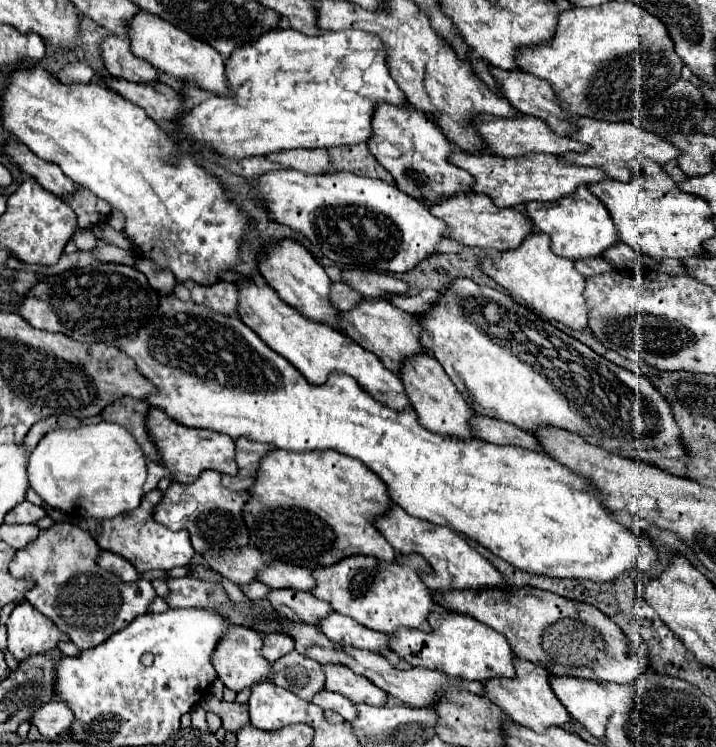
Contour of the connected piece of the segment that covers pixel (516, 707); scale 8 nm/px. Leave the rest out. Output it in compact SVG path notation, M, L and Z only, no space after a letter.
M515 658L515 676L513 678L489 678L483 682L483 692L481 696L491 700L493 704L497 704L513 722L521 724L521 726L529 726L539 730L545 730L549 726L563 726L565 722L569 722L569 712L565 710L565 706L559 702L559 698L553 694L553 690L549 688L549 674L527 662L521 658Z

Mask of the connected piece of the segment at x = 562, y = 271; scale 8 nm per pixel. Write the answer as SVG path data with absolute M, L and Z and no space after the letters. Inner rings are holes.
M531 232L515 250L501 252L499 256L483 256L479 260L479 268L513 298L523 300L547 320L563 322L573 330L587 328L587 304L583 300L585 278L575 270L571 260L551 252L551 242L545 232Z

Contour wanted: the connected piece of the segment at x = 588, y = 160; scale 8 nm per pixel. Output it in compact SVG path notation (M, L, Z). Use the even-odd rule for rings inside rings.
M577 118L573 126L575 126L575 130L571 132L571 138L587 144L589 150L579 152L579 154L567 152L567 154L559 156L559 160L567 160L567 164L579 164L579 166L597 166L609 178L615 178L619 182L627 182L633 178L633 170L631 170L629 162L635 158L651 158L657 164L665 164L665 162L673 160L675 156L679 156L679 150L671 142L667 142L631 122L607 124L607 122L599 122L599 120L591 120L591 118Z

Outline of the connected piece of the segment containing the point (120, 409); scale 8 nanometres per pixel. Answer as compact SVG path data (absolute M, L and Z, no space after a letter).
M123 396L121 400L115 400L107 408L103 408L101 416L105 422L115 422L115 424L123 426L129 434L133 434L147 460L159 462L157 448L151 442L147 428L145 428L147 410L149 410L149 406L143 400L131 400L127 396Z

